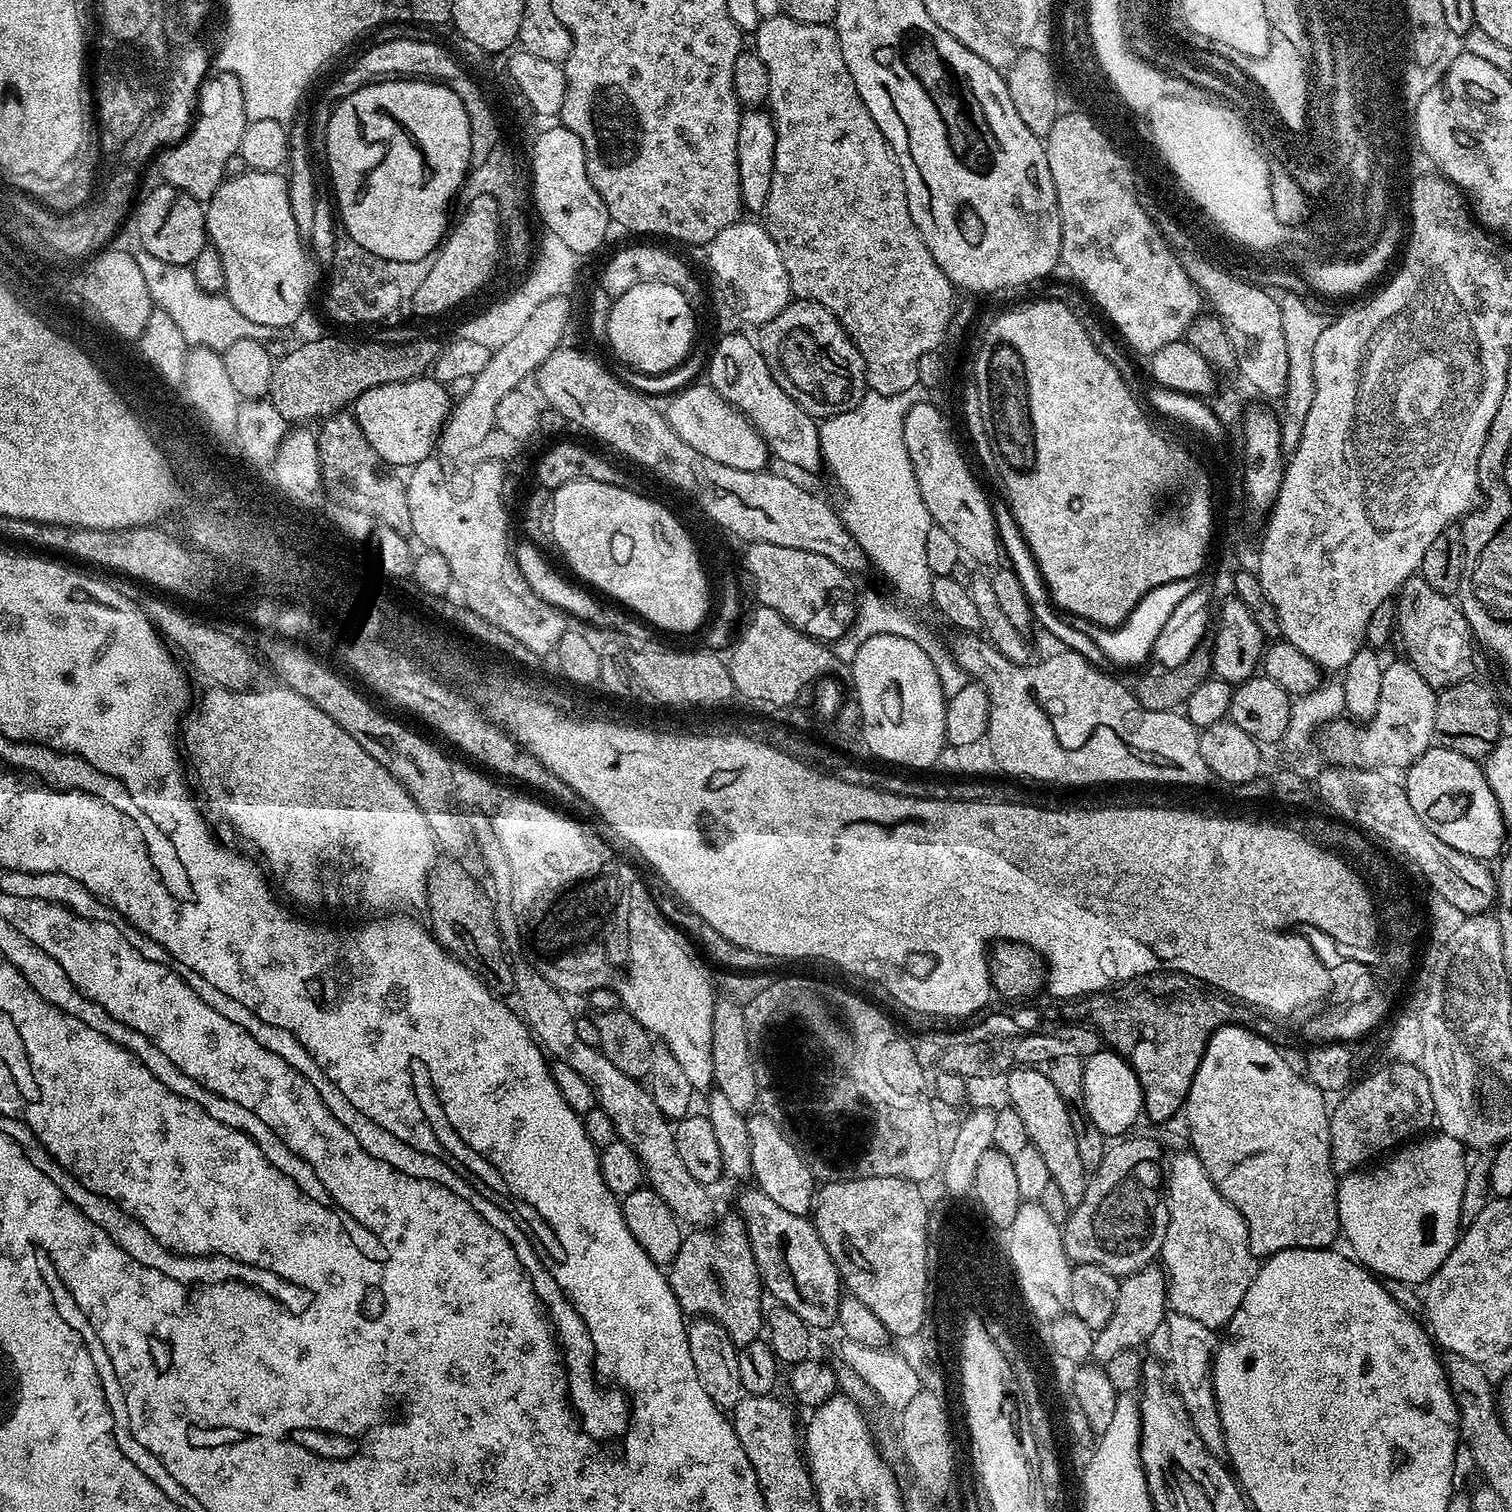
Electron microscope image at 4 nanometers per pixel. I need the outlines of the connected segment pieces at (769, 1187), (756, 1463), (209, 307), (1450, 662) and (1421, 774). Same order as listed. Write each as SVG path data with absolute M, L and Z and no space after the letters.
M771 1115L747 1117L750 1132L751 1151L753 1154L752 1176L755 1187L760 1188L782 1210L790 1210L790 1214L808 1216L814 1208L814 1177L812 1169L808 1167L796 1145L788 1139L784 1129L772 1119Z
M772 1394L743 1395L738 1406L732 1410L732 1426L754 1468L759 1488L768 1488L768 1496L763 1500L772 1500L772 1496L776 1496L776 1500L784 1500L784 1496L800 1500L800 1496L808 1496L808 1488L813 1486L812 1477L808 1475L800 1451L798 1428L796 1432L794 1418L789 1408L774 1397Z
M143 250L137 251L135 258L142 278L146 281L146 288L150 292L153 305L168 315L170 320L180 328L189 345L207 346L218 353L223 353L230 348L231 343L238 342L240 338L267 343L277 336L276 328L253 322L239 313L238 308L230 302L227 295L202 291L187 265L164 262Z
M1417 574L1400 587L1398 595L1395 597L1396 602L1396 622L1398 625L1398 636L1404 639L1404 648L1407 659L1426 678L1426 682L1431 688L1443 690L1454 686L1463 680L1473 679L1476 668L1476 652L1472 649L1474 637L1471 628L1468 627L1468 619L1464 616L1464 609L1453 597L1442 594L1430 586L1424 577Z
M1433 746L1408 765L1406 775L1402 783L1408 791L1410 806L1414 806L1414 814L1446 846L1454 846L1454 850L1462 850L1462 854L1485 862L1495 861L1501 855L1506 845L1504 816L1477 761L1454 754L1449 748Z

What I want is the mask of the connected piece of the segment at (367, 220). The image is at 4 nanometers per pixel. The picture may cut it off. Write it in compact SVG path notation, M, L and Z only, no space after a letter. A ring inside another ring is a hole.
M384 78L379 82L369 82L356 92L351 92L345 100L335 105L329 125L326 126L325 157L326 168L336 168L336 172L330 177L330 180L348 180L348 176L340 176L340 168L344 168L344 172L348 172L348 164L352 164L352 172L356 172L356 164L360 164L360 168L364 168L364 172L368 172L368 164L376 164L376 168L380 168L380 172L396 172L396 176L380 176L380 180L376 180L376 176L360 176L360 180L364 180L364 184L368 184L368 180L372 180L372 184L376 184L376 188L372 188L372 196L368 196L368 188L364 188L364 196L334 196L334 204L340 211L339 223L348 232L350 238L354 242L358 242L359 246L384 259L414 262L423 256L433 255L449 227L450 216L448 220L444 211L457 199L458 193L453 188L440 188L440 184L448 184L448 168L452 168L452 180L456 180L456 168L460 168L460 177L466 180L473 167L470 158L470 118L466 114L466 106L462 106L462 98L458 98L456 91L447 83L433 82L431 79L423 78ZM388 160L392 160L392 164L396 164L396 168L388 168ZM432 168L440 168L440 172L436 172L436 176L432 176Z

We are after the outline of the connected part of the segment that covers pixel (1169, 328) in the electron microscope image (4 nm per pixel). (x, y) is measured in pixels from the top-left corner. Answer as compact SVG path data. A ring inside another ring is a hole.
M1071 115L1057 118L1044 140L1044 149L1050 162L1050 174L1054 178L1054 190L1058 194L1063 267L1068 267L1069 274L1108 315L1107 323L1119 333L1133 353L1151 354L1162 350L1162 346L1170 342L1184 340L1188 329L1201 315L1202 293L1188 275L1181 257L1172 248L1164 246L1161 252L1156 252L1157 225L1151 219L1145 219L1144 212L1136 204L1131 176L1126 174L1125 167L1117 159L1117 152L1112 152L1104 137L1088 120Z

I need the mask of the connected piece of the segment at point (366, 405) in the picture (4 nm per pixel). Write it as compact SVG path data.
M425 374L417 376L413 380L376 385L372 389L366 390L354 401L354 415L356 421L362 426L362 434L366 434L366 442L370 442L370 446L374 446L374 450L380 455L381 461L385 465L415 466L433 455L450 411L447 390L449 389L443 383L433 379L431 375Z

